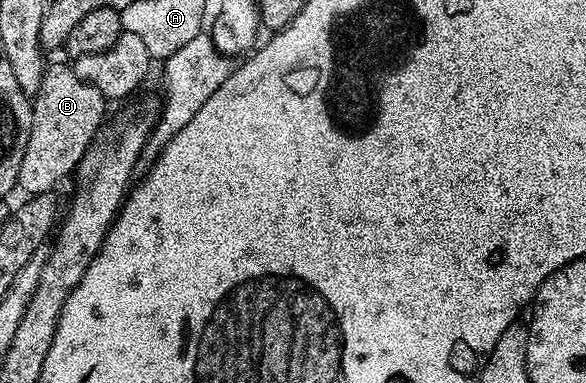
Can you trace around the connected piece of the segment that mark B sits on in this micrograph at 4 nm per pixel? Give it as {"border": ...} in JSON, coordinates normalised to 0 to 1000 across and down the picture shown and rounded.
{"border":[[[111,164],[84,167],[77,178],[72,217],[53,266],[51,373],[44,373],[44,405],[38,405],[38,436],[31,436],[27,478],[48,509],[89,504],[108,462],[131,449],[137,420],[166,366],[164,345],[177,316],[181,258],[164,227],[133,206],[121,167]]]}

